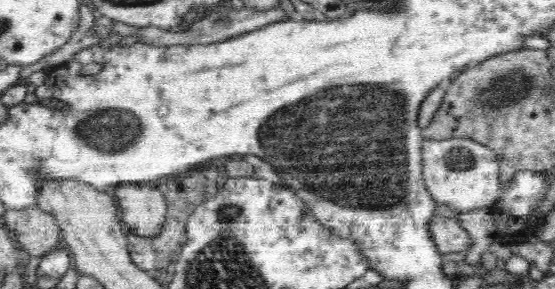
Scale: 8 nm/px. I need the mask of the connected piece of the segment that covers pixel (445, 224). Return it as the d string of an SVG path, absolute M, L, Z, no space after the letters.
M434 216L430 221L430 232L437 249L439 249L439 253L443 256L449 253L463 252L463 250L467 250L473 244L473 239L456 218Z

